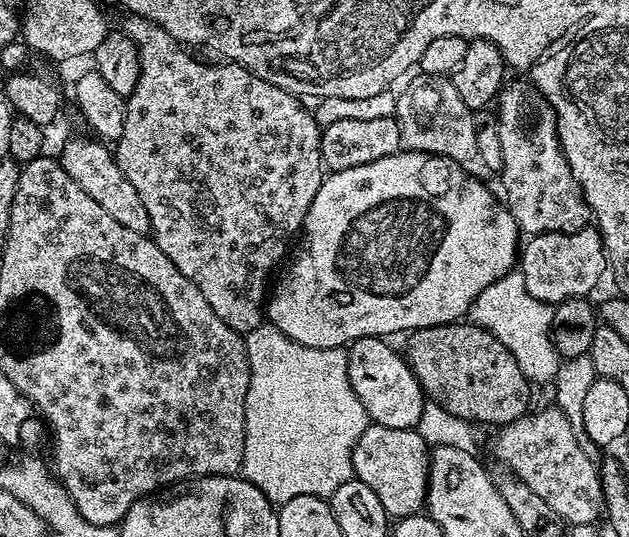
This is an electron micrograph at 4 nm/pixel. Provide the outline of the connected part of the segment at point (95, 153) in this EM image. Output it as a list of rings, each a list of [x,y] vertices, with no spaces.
[[[90,139],[71,140],[64,146],[61,155],[63,168],[73,182],[77,182],[77,186],[81,186],[93,202],[98,202],[117,222],[121,222],[121,226],[129,226],[129,230],[134,232],[150,233],[149,213],[145,210],[145,202],[141,202],[141,194],[137,194],[133,182],[121,174],[121,166],[115,160],[112,149],[98,139]]]

